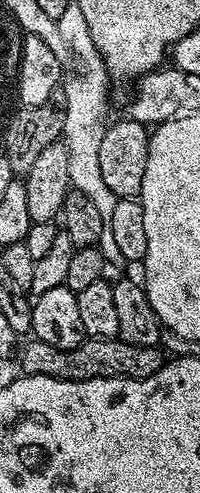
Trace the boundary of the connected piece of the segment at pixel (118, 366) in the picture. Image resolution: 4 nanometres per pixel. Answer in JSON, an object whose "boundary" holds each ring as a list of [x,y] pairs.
{"boundary":[[[110,337],[109,339],[84,339],[77,347],[72,349],[58,349],[49,343],[41,343],[34,339],[27,339],[22,342],[17,353],[17,362],[26,376],[45,375],[53,379],[65,379],[66,381],[84,381],[85,379],[97,379],[98,377],[128,377],[129,379],[145,379],[153,375],[165,363],[165,353],[162,348],[150,345],[141,347],[137,343],[125,343],[124,341]]]}

